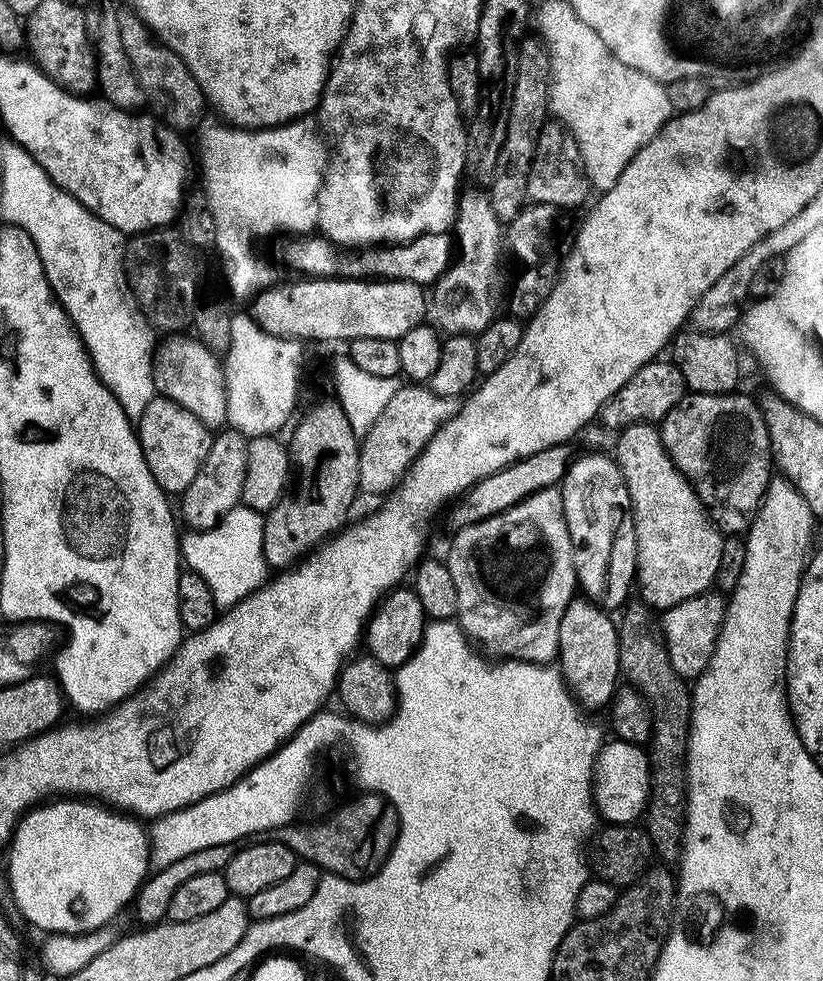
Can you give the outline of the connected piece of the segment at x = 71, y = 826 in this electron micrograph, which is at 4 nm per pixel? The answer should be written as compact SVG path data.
M56 798L51 802L41 803L39 806L25 812L16 830L12 834L8 852L8 870L6 877L12 890L16 912L24 915L36 928L41 928L44 934L83 934L85 932L101 931L124 907L133 903L134 897L140 891L141 885L150 872L150 836L143 828L139 819L128 814L121 814L99 802L89 802L84 798Z

